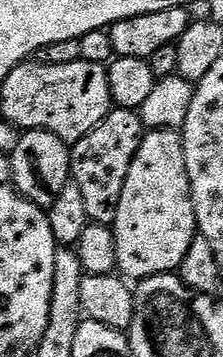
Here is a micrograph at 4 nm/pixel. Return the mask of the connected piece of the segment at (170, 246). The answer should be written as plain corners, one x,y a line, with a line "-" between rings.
152,130
143,137
132,160
132,168
128,168
128,180
124,180
124,192
120,192
120,208
116,208
116,220
112,229
116,236
118,270
127,279
141,280
177,271
188,252
188,244
192,244
198,229
179,131

